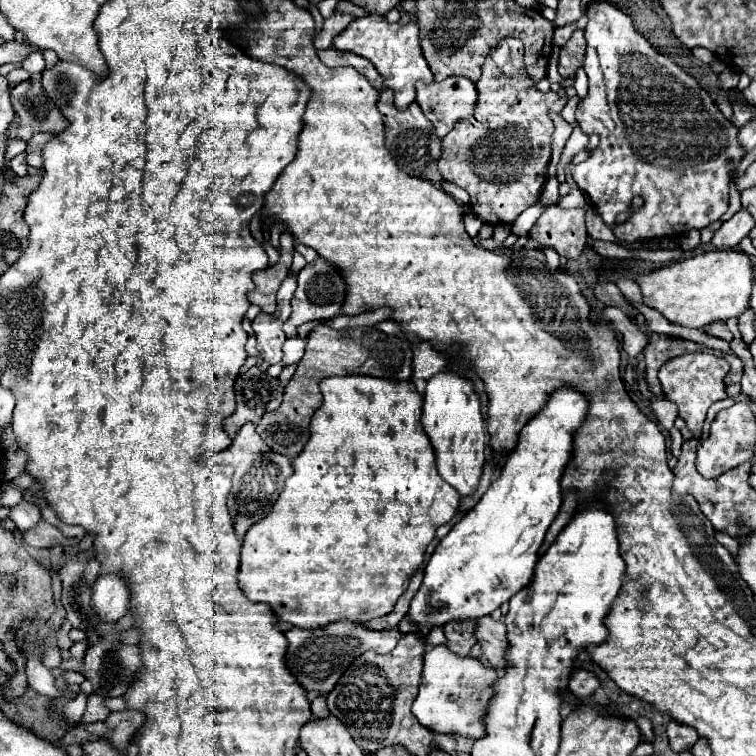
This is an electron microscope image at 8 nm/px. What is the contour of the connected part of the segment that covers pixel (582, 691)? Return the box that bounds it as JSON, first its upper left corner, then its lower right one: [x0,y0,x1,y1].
[568,669,600,701]

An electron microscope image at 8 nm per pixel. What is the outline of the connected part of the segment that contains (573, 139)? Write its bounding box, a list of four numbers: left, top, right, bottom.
[556,125,589,183]

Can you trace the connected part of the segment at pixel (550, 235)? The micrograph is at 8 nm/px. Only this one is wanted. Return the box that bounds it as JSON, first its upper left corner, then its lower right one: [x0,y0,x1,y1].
[532,205,588,259]

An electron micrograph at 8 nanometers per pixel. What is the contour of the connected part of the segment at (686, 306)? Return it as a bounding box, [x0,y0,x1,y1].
[636,251,754,329]

